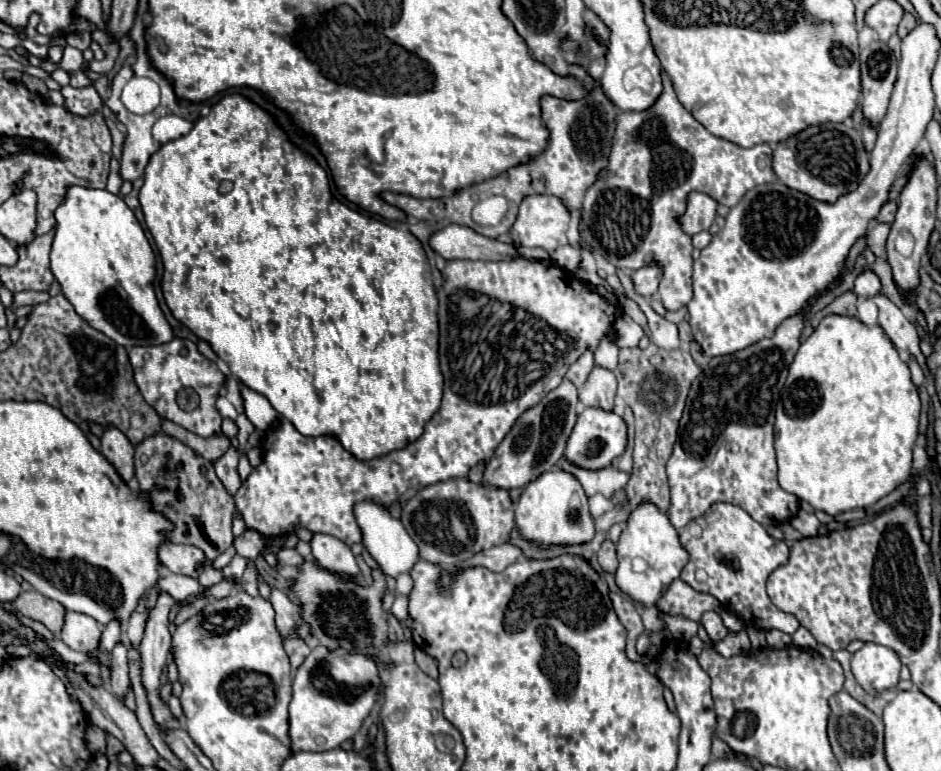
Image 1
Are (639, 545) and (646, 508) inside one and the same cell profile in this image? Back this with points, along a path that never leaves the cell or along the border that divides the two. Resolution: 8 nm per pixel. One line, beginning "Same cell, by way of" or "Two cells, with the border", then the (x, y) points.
Same cell, by way of (634, 531)

